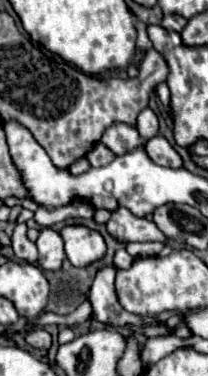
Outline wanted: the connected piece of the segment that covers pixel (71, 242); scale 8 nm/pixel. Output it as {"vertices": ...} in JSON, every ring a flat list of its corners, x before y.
{"vertices":[[66,225,62,227,60,235,66,243,66,255,74,267,86,267,106,253,104,237,86,225]]}

